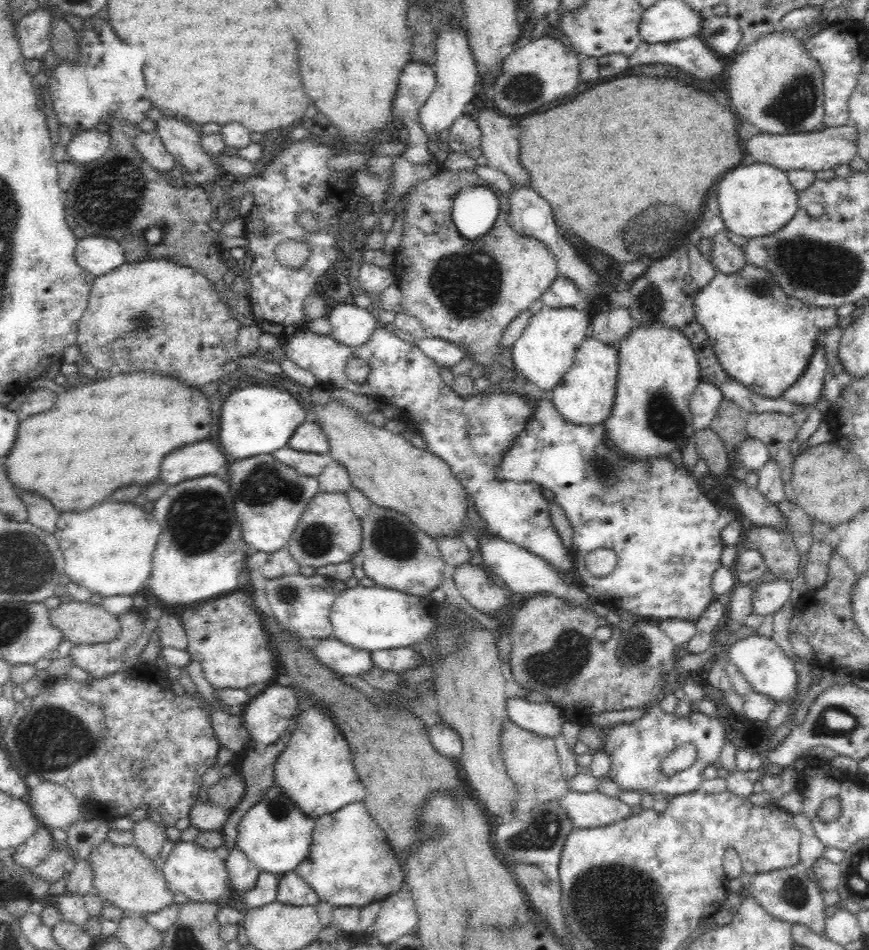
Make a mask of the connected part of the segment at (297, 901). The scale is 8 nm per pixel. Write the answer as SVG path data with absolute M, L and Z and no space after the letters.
M295 871L280 875L276 900L292 906L316 905L319 902L318 895Z

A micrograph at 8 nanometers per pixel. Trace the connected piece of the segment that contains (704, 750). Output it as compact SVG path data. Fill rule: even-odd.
M657 701L646 707L646 712L634 720L634 722L620 722L618 724L602 728L603 744L601 751L605 752L611 760L608 776L622 790L632 790L638 792L648 792L656 794L663 792L670 797L675 797L684 793L691 793L699 790L704 777L702 771L706 766L717 764L720 751L725 743L724 725L718 717L708 718L701 710L691 712L688 716L676 716L673 712L663 712ZM693 743L696 745L697 759L686 770L678 770L674 774L664 774L661 770L662 761L678 746Z

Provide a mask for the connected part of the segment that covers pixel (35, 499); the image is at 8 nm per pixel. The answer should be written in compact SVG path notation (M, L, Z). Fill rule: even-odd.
M22 494L20 497L27 509L27 522L47 534L56 534L59 513L46 499L36 494Z

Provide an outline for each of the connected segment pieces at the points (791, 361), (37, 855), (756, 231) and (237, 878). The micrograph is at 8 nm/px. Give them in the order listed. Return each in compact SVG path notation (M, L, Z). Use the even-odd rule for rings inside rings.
M746 266L745 268L738 269L736 272L732 273L717 272L714 274L710 279L710 282L695 293L693 309L696 321L698 321L698 324L702 326L706 335L708 335L716 359L718 359L718 363L722 365L722 369L728 373L728 376L742 383L748 390L752 390L752 392L755 392L756 394L761 394L762 396L768 396L770 398L776 398L776 396L782 395L789 386L792 386L792 384L800 378L800 374L802 374L804 368L808 366L808 360L810 360L810 356L812 356L812 353L814 352L814 346L820 343L819 338L823 336L824 332L828 332L836 322L840 321L836 316L836 308L809 307L798 299L784 295L784 293L780 291L780 287L774 283L774 279L772 279L772 276L770 276L770 273L768 273L766 269L758 269L754 266Z
M42 825L34 836L17 846L12 855L14 865L22 868L34 868L50 854L53 849L53 840L47 829L48 827Z
M755 162L732 167L720 178L715 190L725 228L747 239L774 234L798 210L797 190L790 185L785 171L769 164Z
M234 844L232 848L222 849L222 861L226 869L230 886L236 890L248 890L254 888L261 870L242 852L242 849Z

